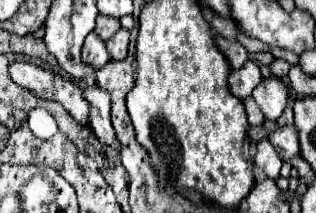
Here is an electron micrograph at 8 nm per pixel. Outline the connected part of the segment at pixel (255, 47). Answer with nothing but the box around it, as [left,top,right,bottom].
[236,30,268,52]

